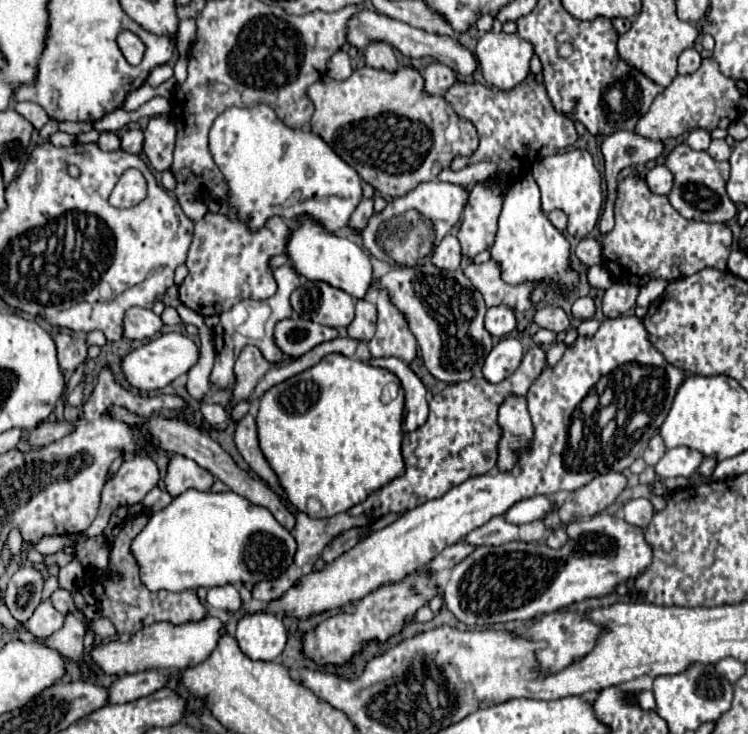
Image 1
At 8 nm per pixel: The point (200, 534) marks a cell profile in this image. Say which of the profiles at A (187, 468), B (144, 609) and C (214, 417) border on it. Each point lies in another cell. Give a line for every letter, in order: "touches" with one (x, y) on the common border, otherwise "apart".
A: touches (190, 489)
B: touches (138, 566)
C: apart

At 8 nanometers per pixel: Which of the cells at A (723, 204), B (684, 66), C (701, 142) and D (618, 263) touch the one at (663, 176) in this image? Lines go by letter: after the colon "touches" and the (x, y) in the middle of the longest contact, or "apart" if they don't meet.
A: touches (672, 174)
B: apart
C: apart
D: touches (651, 190)

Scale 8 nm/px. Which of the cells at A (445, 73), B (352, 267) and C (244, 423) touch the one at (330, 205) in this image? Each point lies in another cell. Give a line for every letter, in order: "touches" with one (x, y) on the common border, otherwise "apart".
A: apart
B: touches (316, 219)
C: apart

